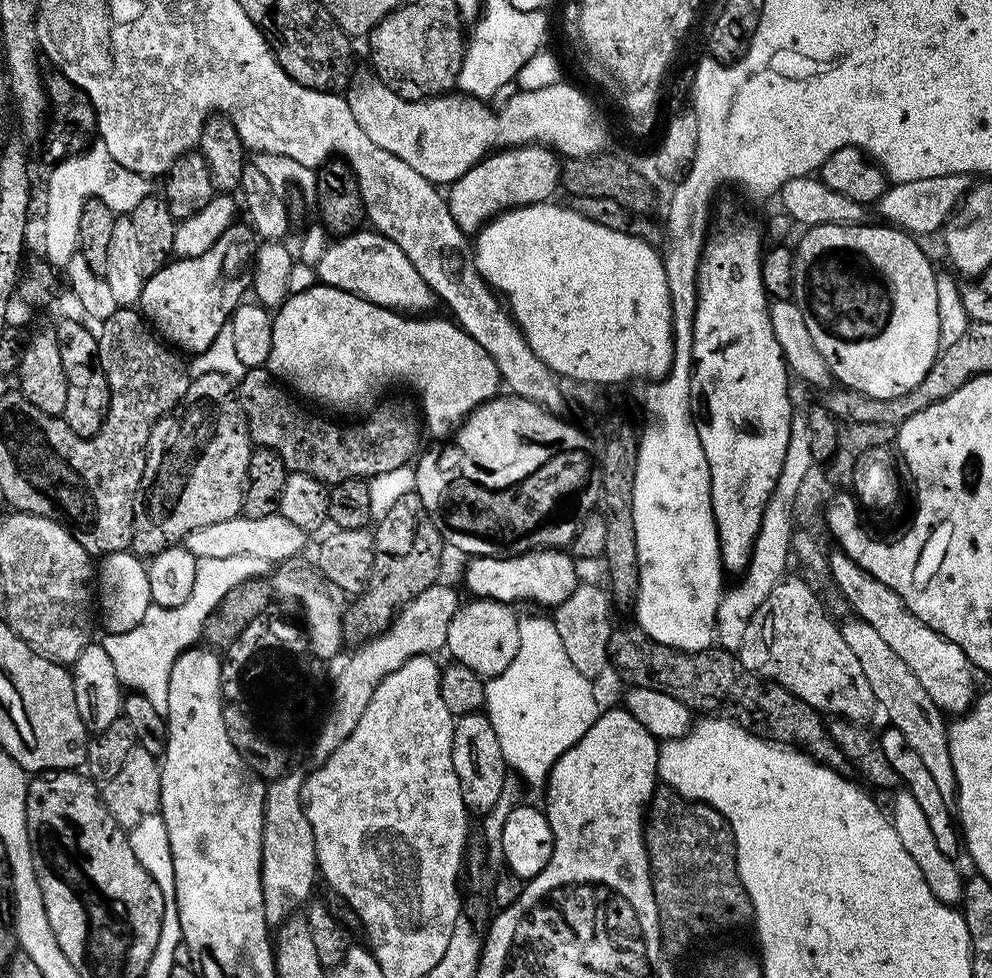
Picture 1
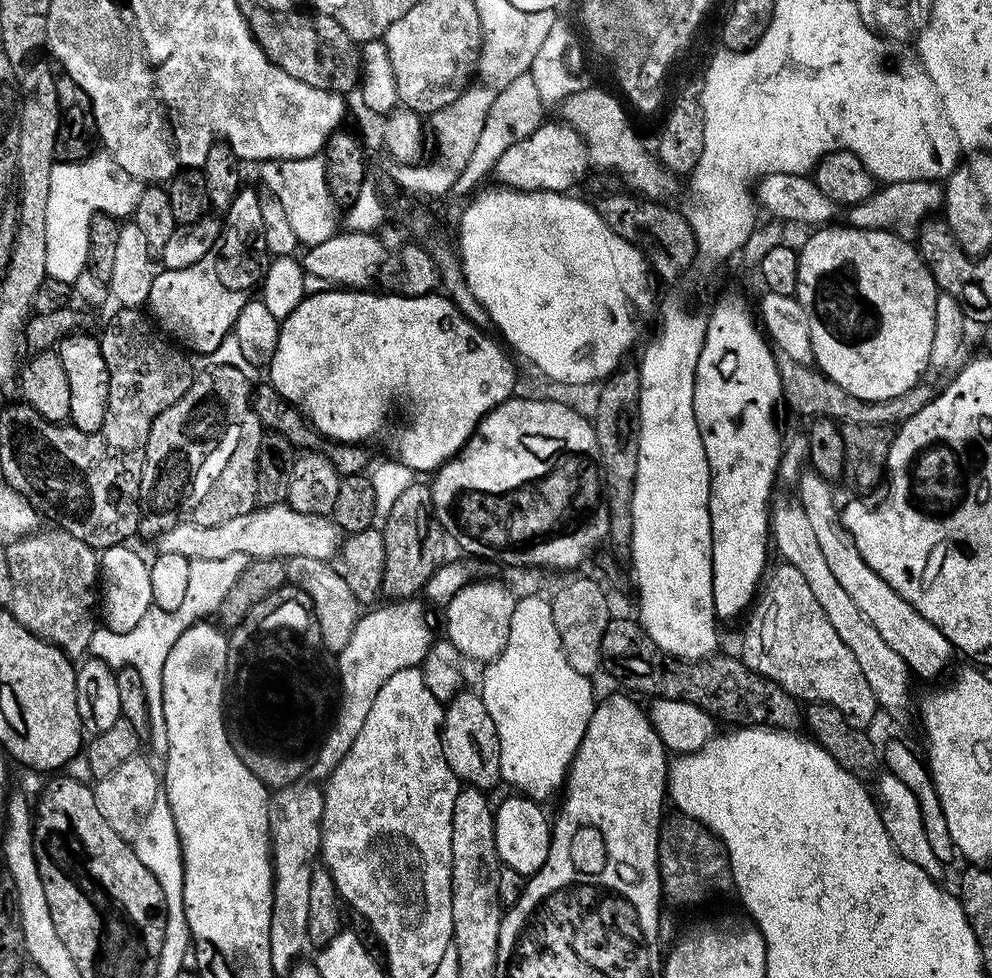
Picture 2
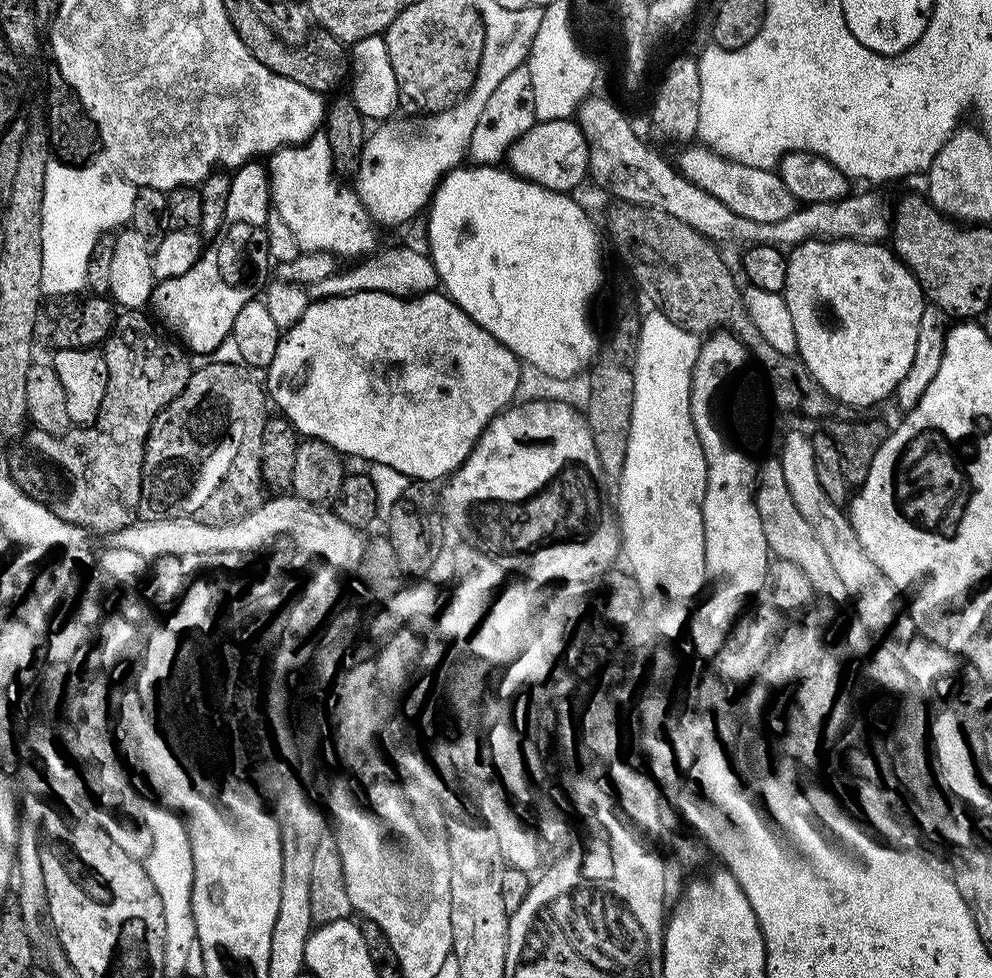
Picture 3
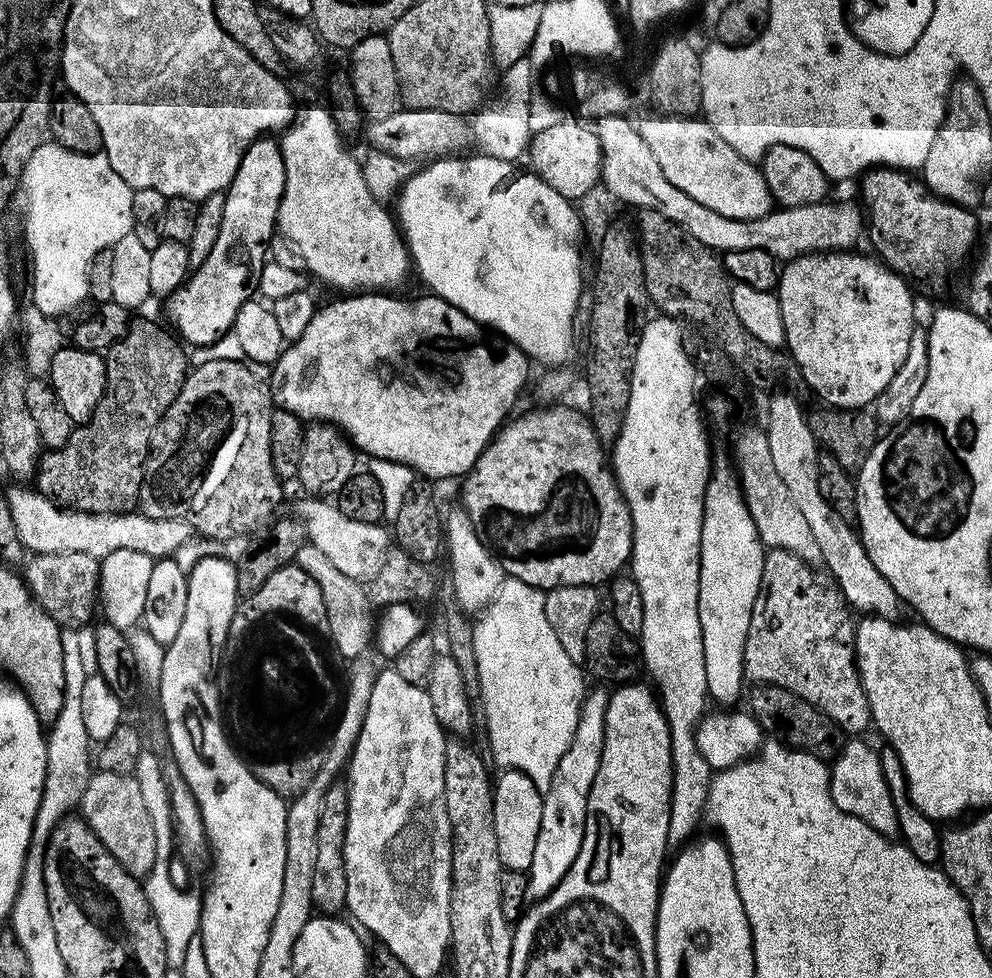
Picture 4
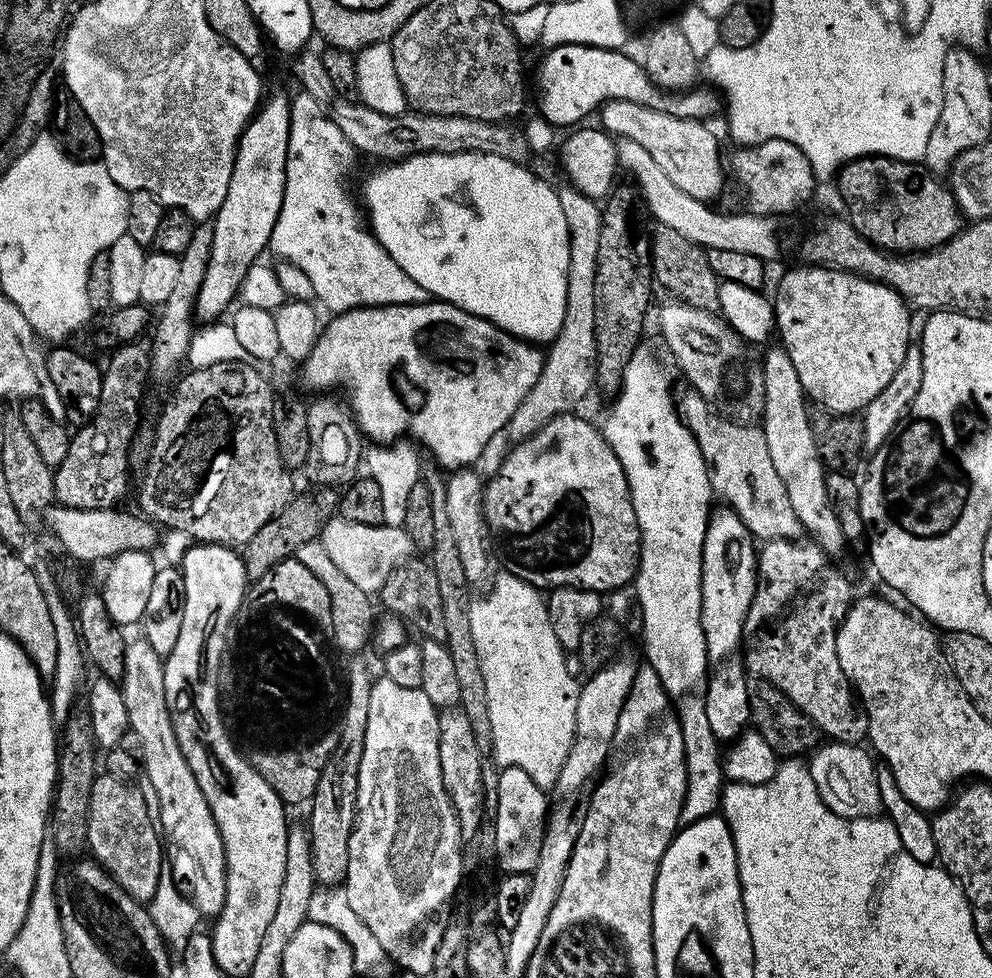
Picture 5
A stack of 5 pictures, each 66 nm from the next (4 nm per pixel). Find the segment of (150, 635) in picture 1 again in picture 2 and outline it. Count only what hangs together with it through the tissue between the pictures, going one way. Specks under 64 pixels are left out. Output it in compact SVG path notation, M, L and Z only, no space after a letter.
M230 554L229 557L224 559L196 559L190 562L190 582L187 583L185 599L182 605L178 606L177 610L164 611L156 605L151 605L140 619L137 626L132 631L126 634L118 634L110 631L105 626L98 626L91 634L90 646L88 652L90 656L94 656L104 663L108 664L109 669L119 670L124 667L132 668L138 672L139 678L142 679L143 690L146 691L147 710L148 710L148 736L160 742L167 741L168 735L166 734L166 720L162 711L162 668L165 666L166 657L173 649L174 643L183 634L189 626L197 623L197 620L205 619L210 613L212 615L217 613L220 609L222 598L226 596L228 590L237 578L240 577L242 570L248 565L249 557L244 554Z

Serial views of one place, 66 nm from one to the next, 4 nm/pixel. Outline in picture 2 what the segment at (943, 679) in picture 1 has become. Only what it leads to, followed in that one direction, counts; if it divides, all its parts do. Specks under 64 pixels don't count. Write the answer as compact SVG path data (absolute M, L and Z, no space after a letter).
M811 470L801 471L798 479L800 486L800 496L798 502L806 514L806 519L810 521L810 526L818 538L818 543L822 549L822 555L826 557L826 563L830 565L830 571L834 578L846 589L846 594L850 594L850 599L870 622L874 622L878 634L882 634L882 639L890 645L890 650L898 654L913 673L920 676L936 676L954 657L952 644L906 598L899 596L881 576L874 574L870 566L866 566L866 560L862 554L858 554L858 548L854 546L854 540L844 529L844 524L840 520L841 509L836 508L836 500L832 497L833 485L817 475Z

